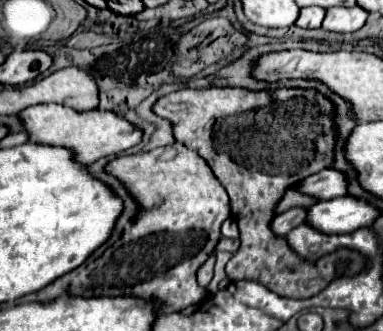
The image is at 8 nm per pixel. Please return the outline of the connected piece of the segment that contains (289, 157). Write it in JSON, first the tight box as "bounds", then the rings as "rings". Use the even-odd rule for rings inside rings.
{"bounds":[153,87,351,299],"rings":[[[185,87],[185,89],[173,91],[173,93],[165,95],[165,97],[161,97],[161,99],[155,103],[153,111],[155,111],[159,117],[165,117],[165,119],[173,121],[175,139],[181,141],[181,143],[185,143],[187,147],[193,147],[193,149],[211,165],[213,173],[217,175],[217,179],[221,181],[221,185],[223,185],[223,187],[227,189],[227,193],[229,193],[229,199],[231,199],[231,215],[237,219],[237,225],[239,225],[239,231],[241,231],[241,247],[239,247],[239,251],[229,259],[229,263],[227,263],[227,267],[225,267],[227,277],[229,277],[231,281],[235,281],[235,279],[257,279],[257,281],[261,281],[265,287],[269,287],[271,291],[275,291],[277,295],[303,299],[303,297],[313,297],[313,295],[317,295],[319,291],[323,291],[323,289],[335,279],[335,263],[337,263],[339,259],[343,259],[343,257],[345,257],[347,253],[351,253],[351,251],[347,251],[347,249],[337,249],[335,253],[329,253],[329,255],[325,255],[325,257],[321,257],[321,259],[309,261],[309,259],[303,259],[301,255],[297,255],[297,253],[289,247],[287,239],[275,235],[273,229],[271,229],[271,223],[273,223],[273,219],[275,219],[275,207],[277,207],[277,203],[283,199],[285,191],[287,191],[291,185],[299,183],[301,179],[305,179],[305,177],[309,177],[309,175],[313,175],[313,173],[317,173],[317,171],[321,171],[321,169],[327,169],[327,167],[333,163],[335,143],[337,143],[337,137],[339,137],[339,129],[337,129],[337,123],[335,123],[335,117],[337,117],[335,103],[333,103],[331,99],[327,99],[323,93],[319,93],[319,91],[315,91],[315,89],[287,89],[287,87],[283,87],[283,89],[275,89],[275,91],[249,91],[249,89],[243,89],[243,87],[203,87],[203,89]]]}

